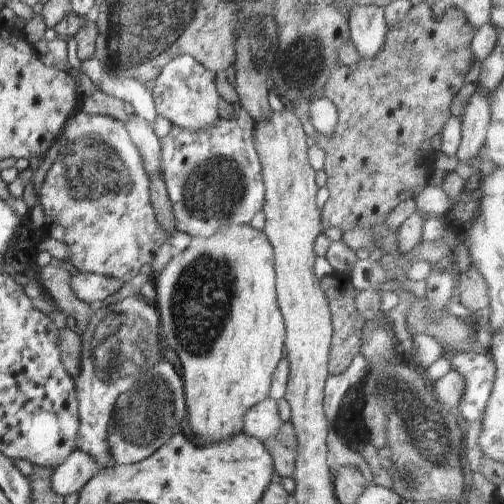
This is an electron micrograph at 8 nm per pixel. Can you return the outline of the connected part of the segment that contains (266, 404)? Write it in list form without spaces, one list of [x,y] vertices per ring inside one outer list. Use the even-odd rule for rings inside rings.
[[[269,396],[257,402],[252,408],[248,409],[243,416],[242,432],[248,436],[257,438],[258,440],[266,440],[272,434],[274,434],[283,421],[278,416],[277,400],[271,399]]]

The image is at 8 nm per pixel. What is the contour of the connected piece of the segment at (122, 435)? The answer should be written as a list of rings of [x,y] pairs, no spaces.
[[[160,358],[160,362],[153,368],[148,368],[142,373],[138,380],[134,382],[131,388],[132,402],[126,402],[126,406],[130,407],[126,413],[118,412],[118,404],[120,400],[115,402],[113,416],[108,425],[109,435],[109,453],[111,454],[111,462],[116,465],[129,465],[148,458],[160,445],[163,445],[174,433],[180,433],[180,420],[188,415],[188,407],[185,403],[185,394],[183,391],[183,380],[176,373],[176,370],[166,359]]]

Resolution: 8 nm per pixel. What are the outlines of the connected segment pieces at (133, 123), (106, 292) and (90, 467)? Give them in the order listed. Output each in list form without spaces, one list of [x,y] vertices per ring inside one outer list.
[[[135,114],[130,115],[124,124],[132,142],[140,151],[144,170],[148,176],[161,176],[161,146],[159,138],[154,134],[152,125]]]
[[[76,272],[70,275],[70,286],[73,293],[85,303],[96,300],[106,300],[112,296],[124,283],[114,277],[97,275],[96,273]]]
[[[74,449],[62,464],[56,466],[51,476],[51,488],[62,497],[74,492],[79,493],[99,468],[100,466],[89,454]]]

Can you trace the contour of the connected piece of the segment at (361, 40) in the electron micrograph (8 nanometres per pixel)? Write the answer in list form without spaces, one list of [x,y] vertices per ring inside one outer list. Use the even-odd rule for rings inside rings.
[[[355,6],[347,12],[350,39],[361,58],[374,58],[384,48],[389,30],[384,11],[378,6]]]

